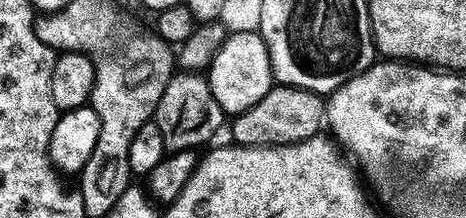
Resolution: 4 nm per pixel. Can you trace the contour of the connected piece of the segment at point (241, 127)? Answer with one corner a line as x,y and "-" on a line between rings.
276,84
258,100
258,104
235,115
231,122
231,141
237,146
285,146
315,138
325,129
326,102
313,90

